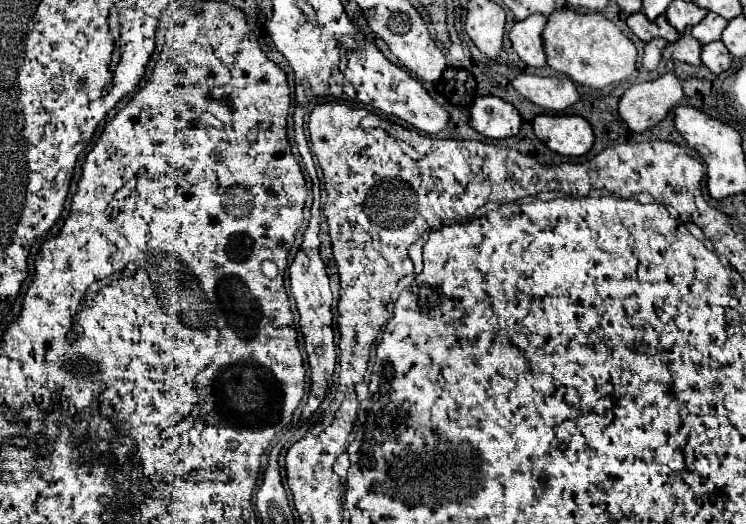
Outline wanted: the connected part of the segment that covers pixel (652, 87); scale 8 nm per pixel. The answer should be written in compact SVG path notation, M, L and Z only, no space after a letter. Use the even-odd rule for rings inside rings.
M666 73L654 81L638 83L626 89L618 103L622 121L636 133L660 123L666 113L684 97L674 73Z

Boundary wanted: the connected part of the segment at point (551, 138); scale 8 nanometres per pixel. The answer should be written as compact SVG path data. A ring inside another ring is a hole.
M536 115L532 129L550 151L566 157L580 157L594 143L590 123L578 115Z

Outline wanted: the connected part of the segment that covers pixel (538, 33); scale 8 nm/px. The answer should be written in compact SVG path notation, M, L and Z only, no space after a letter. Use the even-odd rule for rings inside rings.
M534 13L526 17L524 21L516 21L510 29L510 41L512 49L518 53L518 57L530 65L530 67L544 67L544 47L542 47L542 31L546 25L546 15Z

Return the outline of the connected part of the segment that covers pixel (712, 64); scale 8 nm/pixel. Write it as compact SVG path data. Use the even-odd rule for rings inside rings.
M722 41L702 45L700 59L702 59L702 65L706 65L716 75L720 75L722 71L726 71L730 67L730 55L728 55L728 49L724 47Z

